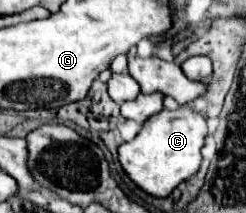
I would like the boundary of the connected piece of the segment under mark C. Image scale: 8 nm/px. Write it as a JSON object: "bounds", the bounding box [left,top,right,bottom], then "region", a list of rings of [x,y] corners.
{"bounds":[118,109,206,197],"region":[[[190,109],[160,111],[148,119],[142,131],[128,143],[118,147],[118,161],[124,173],[148,195],[170,197],[172,191],[186,179],[190,179],[200,167],[200,149],[206,137],[206,119]]]}

